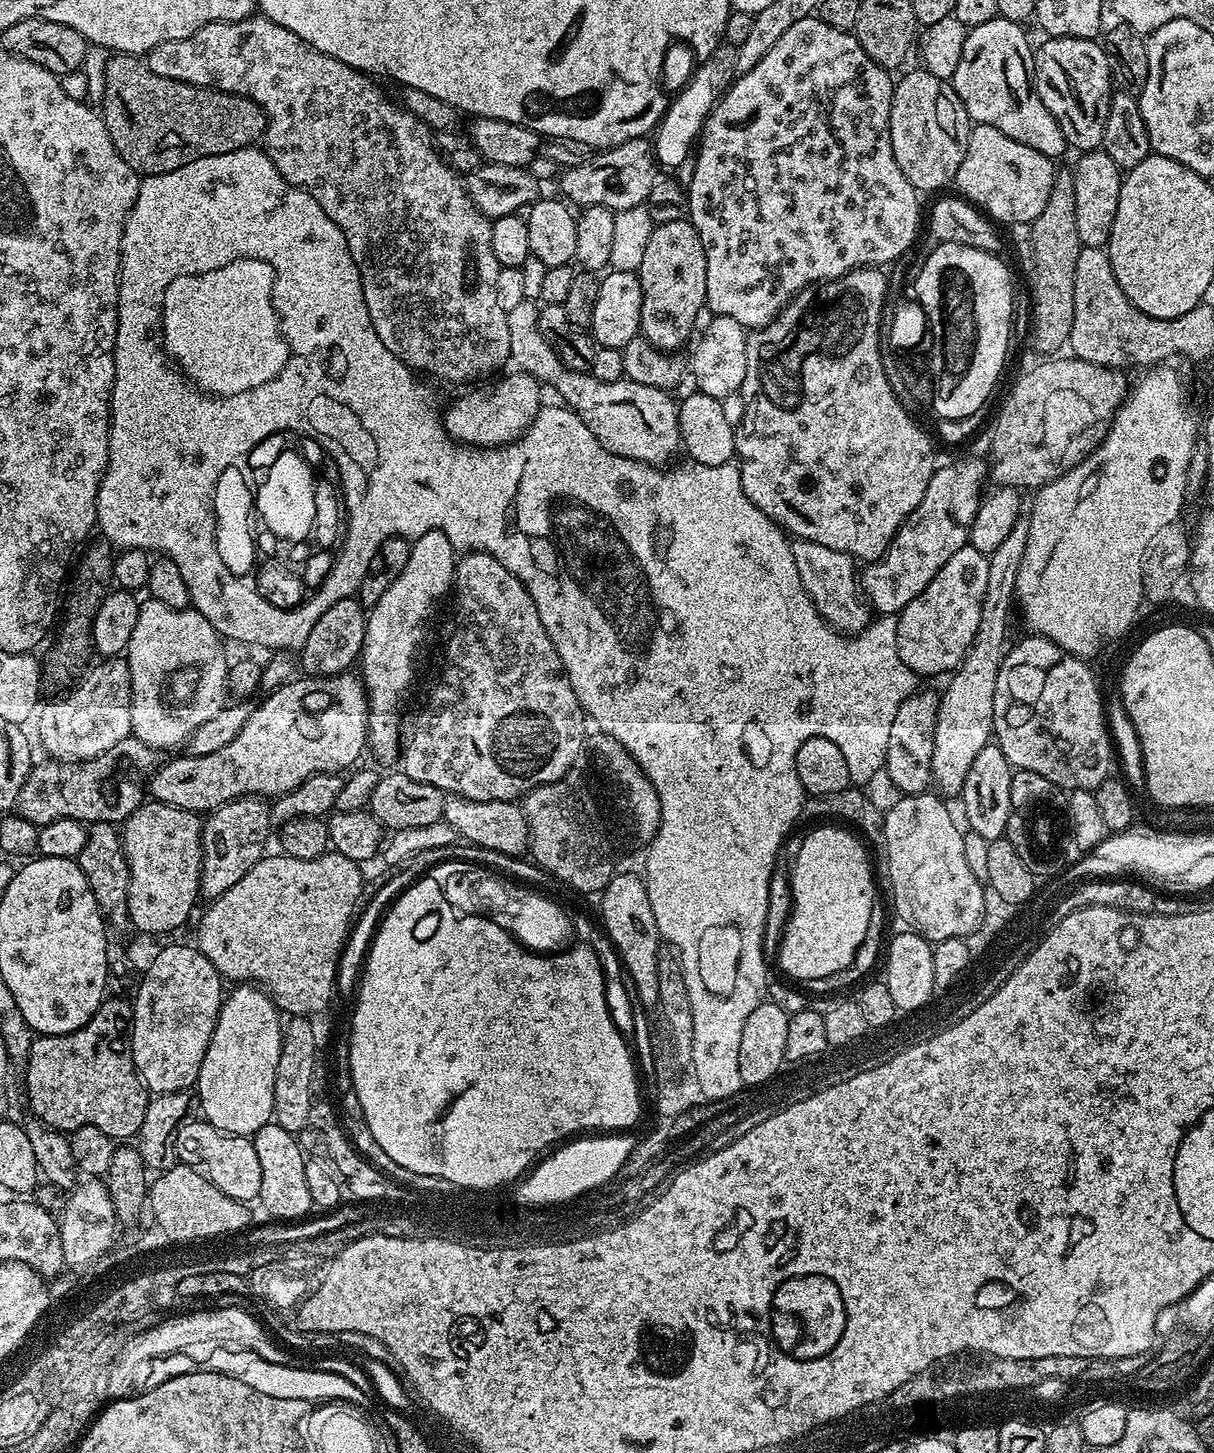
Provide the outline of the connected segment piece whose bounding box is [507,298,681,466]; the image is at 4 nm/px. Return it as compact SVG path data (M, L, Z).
M517 299L517 304L513 308L507 309L508 325L510 326L510 360L517 364L519 371L525 376L533 376L541 385L553 388L561 396L563 403L571 408L582 422L586 422L589 437L593 441L599 442L608 452L613 452L619 456L625 456L631 460L640 460L644 464L653 466L664 466L669 463L668 459L675 454L676 448L681 447L680 443L680 410L677 401L671 400L669 394L663 388L646 386L641 382L634 382L627 378L618 382L598 382L598 378L586 372L575 372L570 370L560 360L556 349L552 343L538 330L538 314L540 308L537 301Z

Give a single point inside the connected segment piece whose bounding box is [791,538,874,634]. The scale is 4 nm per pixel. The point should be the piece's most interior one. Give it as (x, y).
(829, 576)

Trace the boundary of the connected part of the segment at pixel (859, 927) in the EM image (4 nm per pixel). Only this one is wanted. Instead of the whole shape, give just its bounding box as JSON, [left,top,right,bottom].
[780,827,878,982]

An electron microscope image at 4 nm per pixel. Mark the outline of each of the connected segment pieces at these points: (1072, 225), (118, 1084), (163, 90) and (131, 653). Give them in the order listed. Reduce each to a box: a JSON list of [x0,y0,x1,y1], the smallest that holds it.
[[1030,171,1081,348],[26,998,150,1142],[102,54,268,177],[126,599,230,750]]

